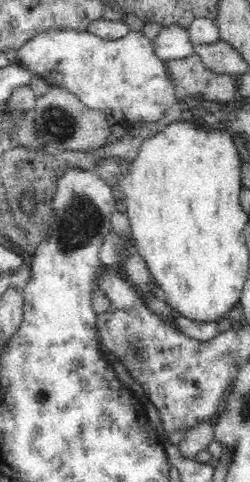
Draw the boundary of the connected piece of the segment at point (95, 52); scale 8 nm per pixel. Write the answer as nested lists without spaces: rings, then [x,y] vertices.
[[[52,30],[38,34],[34,39],[25,42],[17,52],[18,58],[16,62],[21,63],[33,75],[38,74],[38,76],[41,76],[43,80],[46,80],[50,87],[64,87],[68,92],[75,94],[86,108],[90,110],[100,110],[105,114],[111,125],[121,124],[126,127],[130,124],[136,124],[136,122],[147,122],[150,124],[150,122],[160,121],[167,114],[167,111],[171,108],[172,104],[177,103],[173,92],[173,86],[171,86],[171,82],[166,74],[167,62],[162,61],[162,59],[159,59],[158,56],[154,54],[154,45],[152,45],[152,42],[153,40],[146,37],[142,31],[128,31],[128,34],[122,36],[122,38],[117,38],[116,40],[104,40],[95,34],[90,34],[87,30]]]

